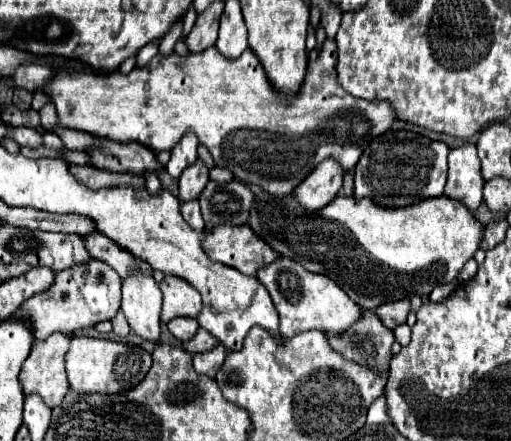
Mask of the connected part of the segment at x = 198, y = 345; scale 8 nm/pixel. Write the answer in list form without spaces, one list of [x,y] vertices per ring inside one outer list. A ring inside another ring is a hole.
[[[200,328],[192,340],[182,342],[182,348],[186,352],[190,352],[190,354],[198,354],[198,352],[212,350],[216,344],[218,344],[218,340],[214,336],[210,336],[210,332],[206,332],[204,328]]]

